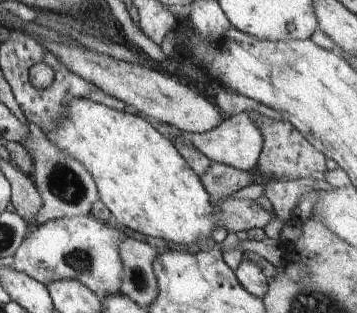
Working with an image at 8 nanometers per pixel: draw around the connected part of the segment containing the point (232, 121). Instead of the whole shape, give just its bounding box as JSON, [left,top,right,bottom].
[152,111,262,170]

